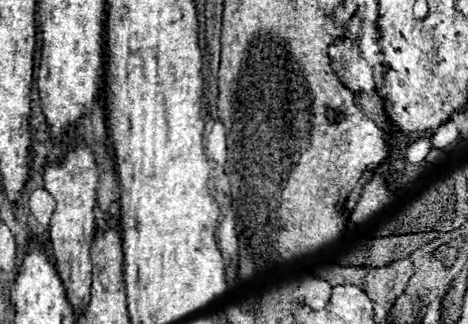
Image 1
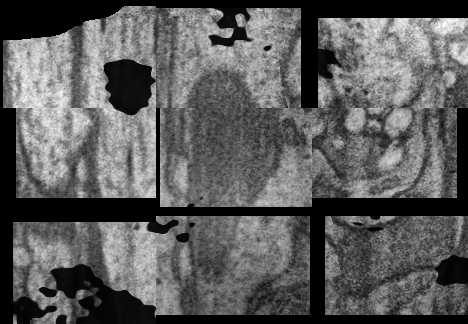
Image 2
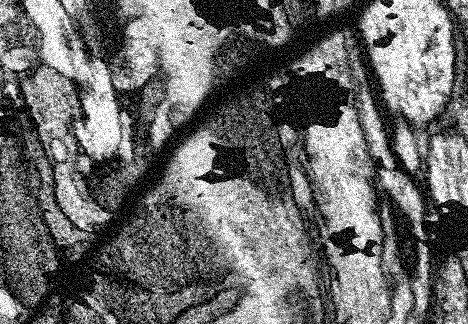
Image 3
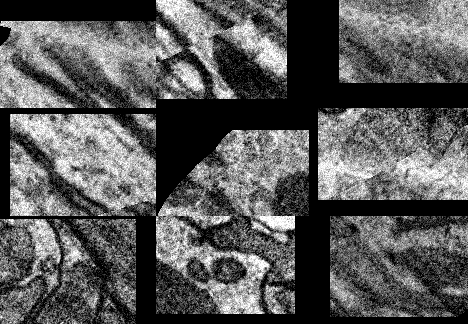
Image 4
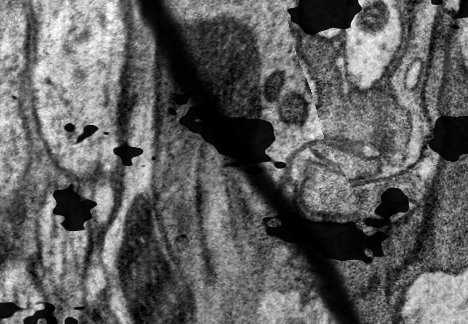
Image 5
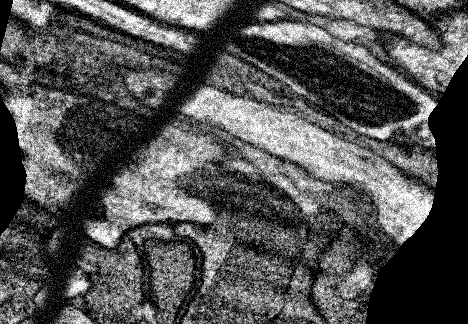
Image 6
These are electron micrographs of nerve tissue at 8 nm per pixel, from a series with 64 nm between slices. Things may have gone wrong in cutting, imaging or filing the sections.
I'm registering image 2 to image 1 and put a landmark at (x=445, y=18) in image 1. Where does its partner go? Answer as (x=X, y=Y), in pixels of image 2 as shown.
(x=411, y=44)

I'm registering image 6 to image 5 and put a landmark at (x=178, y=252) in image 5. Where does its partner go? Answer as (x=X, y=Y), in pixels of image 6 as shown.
(x=293, y=100)

